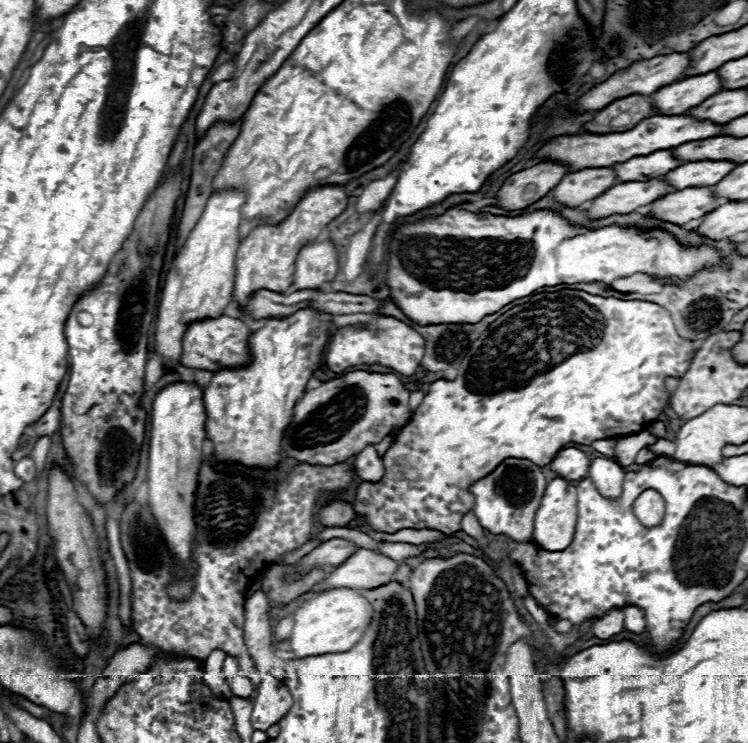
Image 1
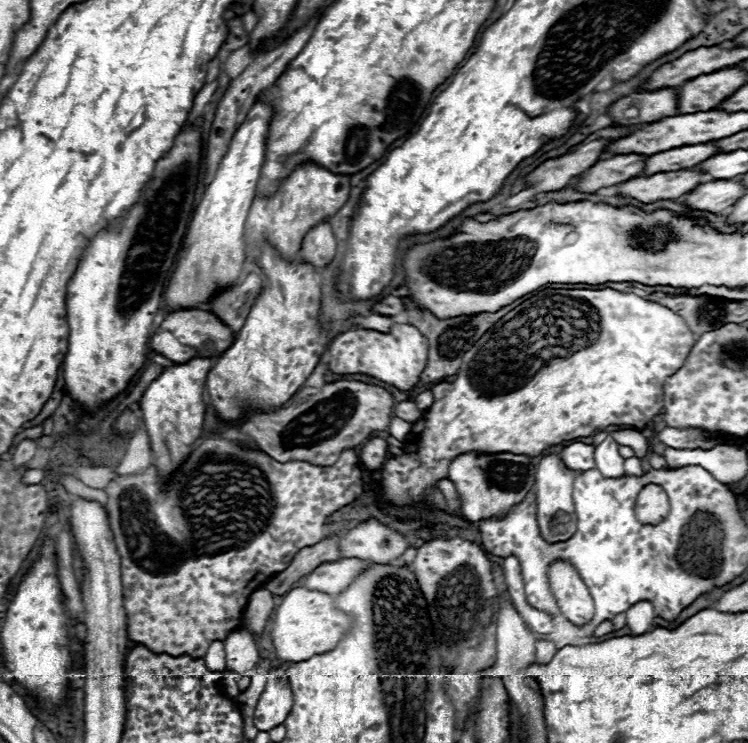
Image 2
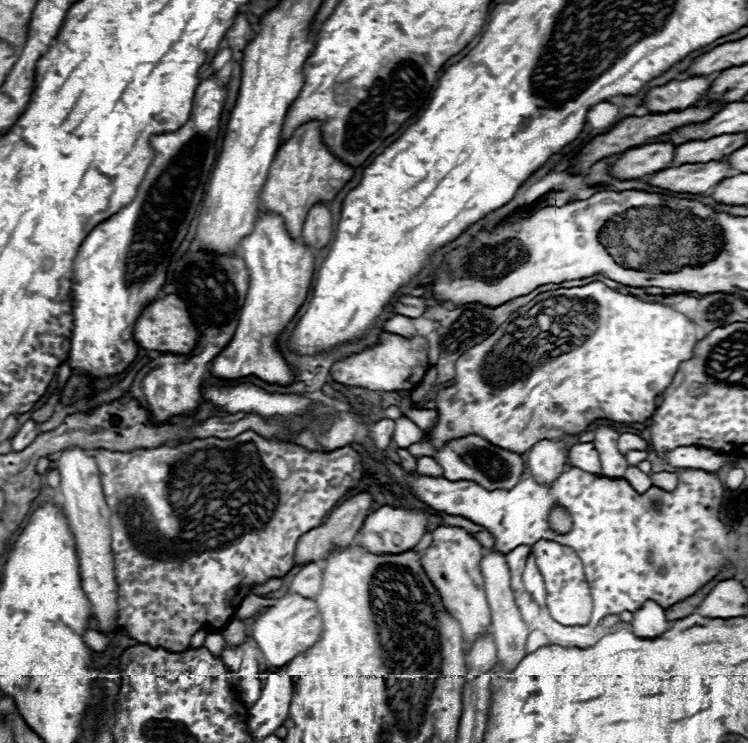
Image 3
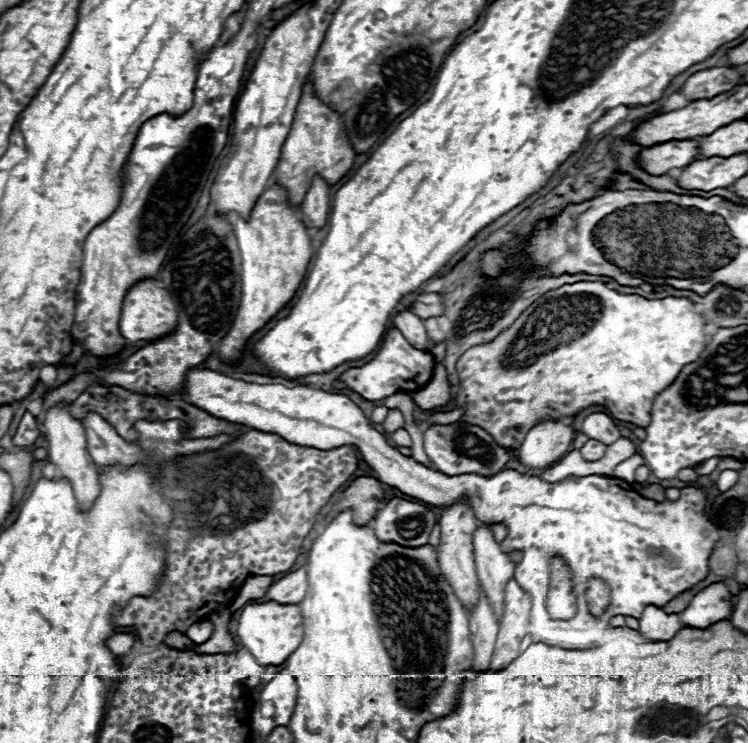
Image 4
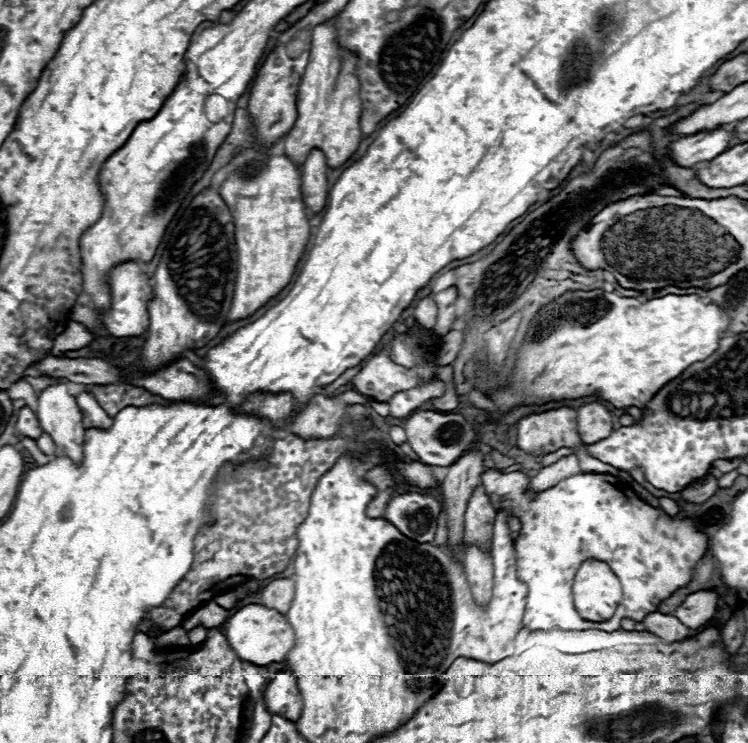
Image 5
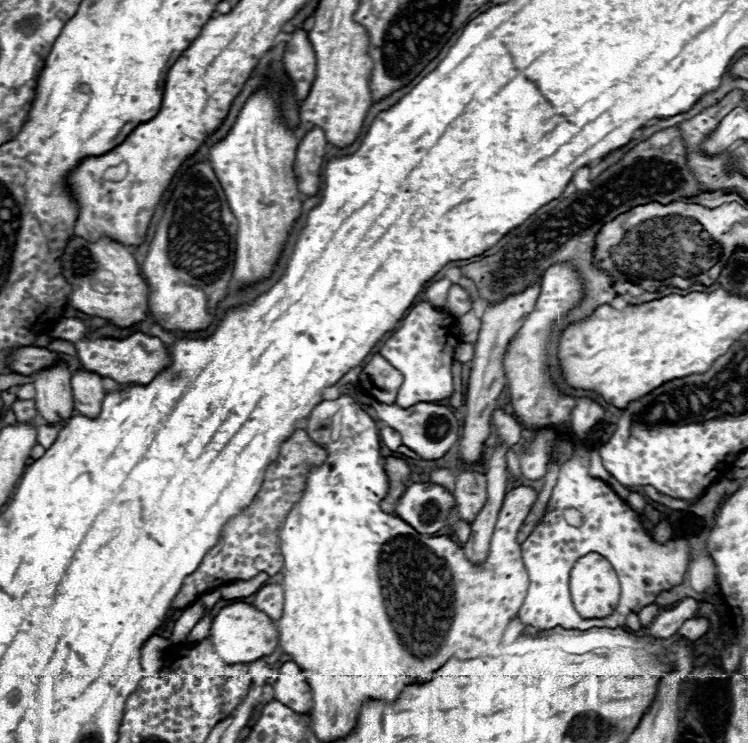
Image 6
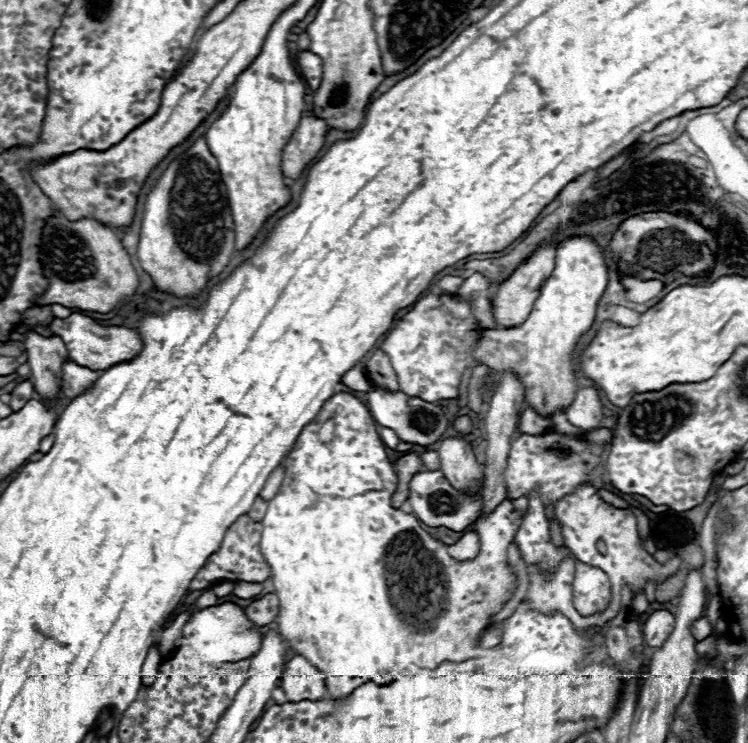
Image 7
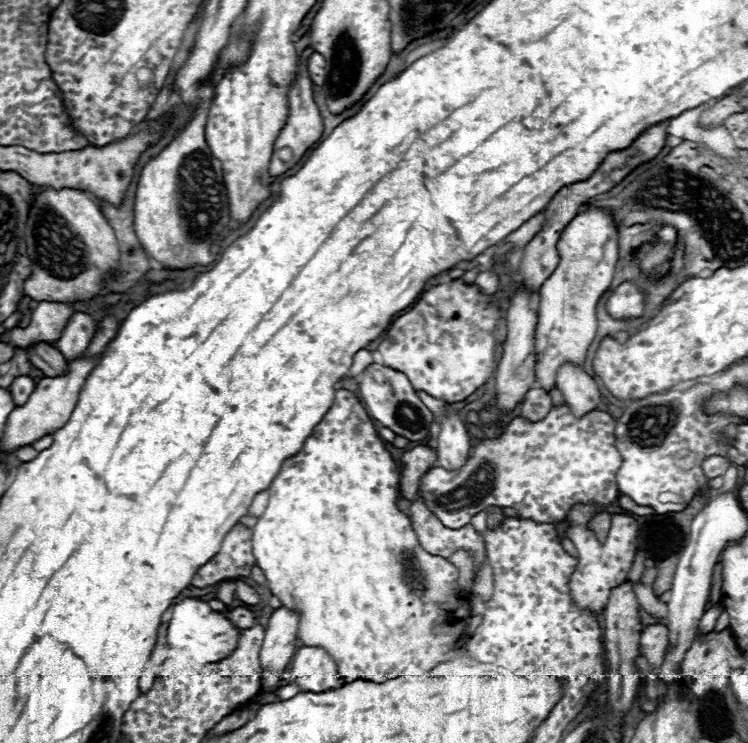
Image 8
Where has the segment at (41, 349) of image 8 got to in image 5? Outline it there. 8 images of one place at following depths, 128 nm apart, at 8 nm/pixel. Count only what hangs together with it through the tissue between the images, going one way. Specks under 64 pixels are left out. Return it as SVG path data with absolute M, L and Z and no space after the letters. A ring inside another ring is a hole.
M82 392L78 398L78 408L82 412L82 420L84 420L84 428L100 428L100 430L108 430L112 426L112 418L100 408L100 404L94 400L94 396L90 392Z

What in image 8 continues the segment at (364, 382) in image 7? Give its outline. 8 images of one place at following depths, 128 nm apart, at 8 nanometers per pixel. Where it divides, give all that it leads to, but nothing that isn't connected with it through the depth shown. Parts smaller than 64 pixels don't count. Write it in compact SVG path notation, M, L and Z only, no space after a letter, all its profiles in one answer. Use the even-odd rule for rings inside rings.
M360 350L360 352L356 352L356 354L354 354L352 368L348 370L348 376L350 376L350 378L356 378L356 376L362 374L372 362L374 362L374 360L372 360L372 352L368 352L368 350Z

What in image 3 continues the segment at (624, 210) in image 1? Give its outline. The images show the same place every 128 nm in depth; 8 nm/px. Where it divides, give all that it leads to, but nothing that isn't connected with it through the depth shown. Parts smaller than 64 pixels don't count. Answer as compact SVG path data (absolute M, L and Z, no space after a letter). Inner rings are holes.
M724 160L708 164L684 164L678 168L666 168L648 178L650 186L664 188L670 192L700 194L714 188L718 182L728 178L730 168Z

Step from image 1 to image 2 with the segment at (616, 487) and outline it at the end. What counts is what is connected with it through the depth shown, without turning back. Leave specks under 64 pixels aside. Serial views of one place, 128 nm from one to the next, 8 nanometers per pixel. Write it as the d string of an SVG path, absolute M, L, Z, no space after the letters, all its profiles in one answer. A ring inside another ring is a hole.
M610 436L602 444L596 446L594 464L596 464L596 470L604 478L622 478L626 474L624 472L624 458L618 452L618 444Z

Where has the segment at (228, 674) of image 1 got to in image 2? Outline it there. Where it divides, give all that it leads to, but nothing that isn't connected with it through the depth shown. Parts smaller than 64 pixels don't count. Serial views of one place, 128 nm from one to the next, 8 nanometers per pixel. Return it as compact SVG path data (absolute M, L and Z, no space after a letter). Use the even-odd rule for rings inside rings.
M244 628L232 632L226 640L226 670L234 674L250 672L260 660L258 646Z

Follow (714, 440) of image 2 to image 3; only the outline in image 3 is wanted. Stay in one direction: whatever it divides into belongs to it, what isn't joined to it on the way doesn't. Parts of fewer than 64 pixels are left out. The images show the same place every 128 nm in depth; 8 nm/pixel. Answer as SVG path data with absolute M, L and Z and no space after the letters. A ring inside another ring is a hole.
M620 434L620 438L618 438L618 448L620 448L620 452L626 456L626 452L628 450L646 450L648 448L648 440L644 440L644 438L640 438L640 436L636 436L636 434Z

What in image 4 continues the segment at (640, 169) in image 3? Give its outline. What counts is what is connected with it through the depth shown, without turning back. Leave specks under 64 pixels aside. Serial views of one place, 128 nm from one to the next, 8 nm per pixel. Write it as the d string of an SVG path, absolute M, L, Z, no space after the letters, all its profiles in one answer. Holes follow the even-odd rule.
M668 140L642 148L638 154L638 164L648 174L666 174L670 168L688 166L696 158L696 140Z

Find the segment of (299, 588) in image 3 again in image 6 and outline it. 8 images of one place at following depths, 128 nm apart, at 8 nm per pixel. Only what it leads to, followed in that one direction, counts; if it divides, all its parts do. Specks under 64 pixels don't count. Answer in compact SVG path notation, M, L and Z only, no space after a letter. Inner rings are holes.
M266 584L256 592L254 606L266 612L272 620L278 620L284 610L284 588L282 584Z

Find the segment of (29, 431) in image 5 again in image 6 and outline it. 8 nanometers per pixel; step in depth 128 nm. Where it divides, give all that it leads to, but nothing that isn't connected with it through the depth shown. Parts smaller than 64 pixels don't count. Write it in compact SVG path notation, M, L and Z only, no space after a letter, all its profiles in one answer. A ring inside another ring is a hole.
M16 400L12 404L12 410L14 410L18 422L32 422L38 416L38 412L34 408L34 400Z

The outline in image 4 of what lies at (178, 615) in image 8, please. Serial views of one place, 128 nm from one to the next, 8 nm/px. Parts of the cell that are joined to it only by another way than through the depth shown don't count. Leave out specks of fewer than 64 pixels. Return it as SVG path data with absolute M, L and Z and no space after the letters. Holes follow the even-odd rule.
M252 604L246 606L238 618L236 638L246 646L260 666L280 666L304 640L304 618L298 604Z

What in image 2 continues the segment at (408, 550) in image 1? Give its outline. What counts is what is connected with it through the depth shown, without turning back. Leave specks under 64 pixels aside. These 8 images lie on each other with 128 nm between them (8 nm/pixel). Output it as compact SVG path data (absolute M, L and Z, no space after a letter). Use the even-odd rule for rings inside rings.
M370 520L360 522L354 530L342 534L340 538L340 556L342 558L360 558L376 564L384 564L402 556L408 548L404 536L392 528Z

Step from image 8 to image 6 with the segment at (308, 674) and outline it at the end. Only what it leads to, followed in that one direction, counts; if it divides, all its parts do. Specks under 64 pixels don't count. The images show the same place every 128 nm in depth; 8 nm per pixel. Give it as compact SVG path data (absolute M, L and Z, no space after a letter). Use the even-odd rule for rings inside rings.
M286 662L278 670L278 678L272 684L272 688L274 688L274 700L282 702L296 714L306 714L312 708L312 706L308 706L312 702L310 686L306 682L306 676L302 674L302 670L296 664Z

